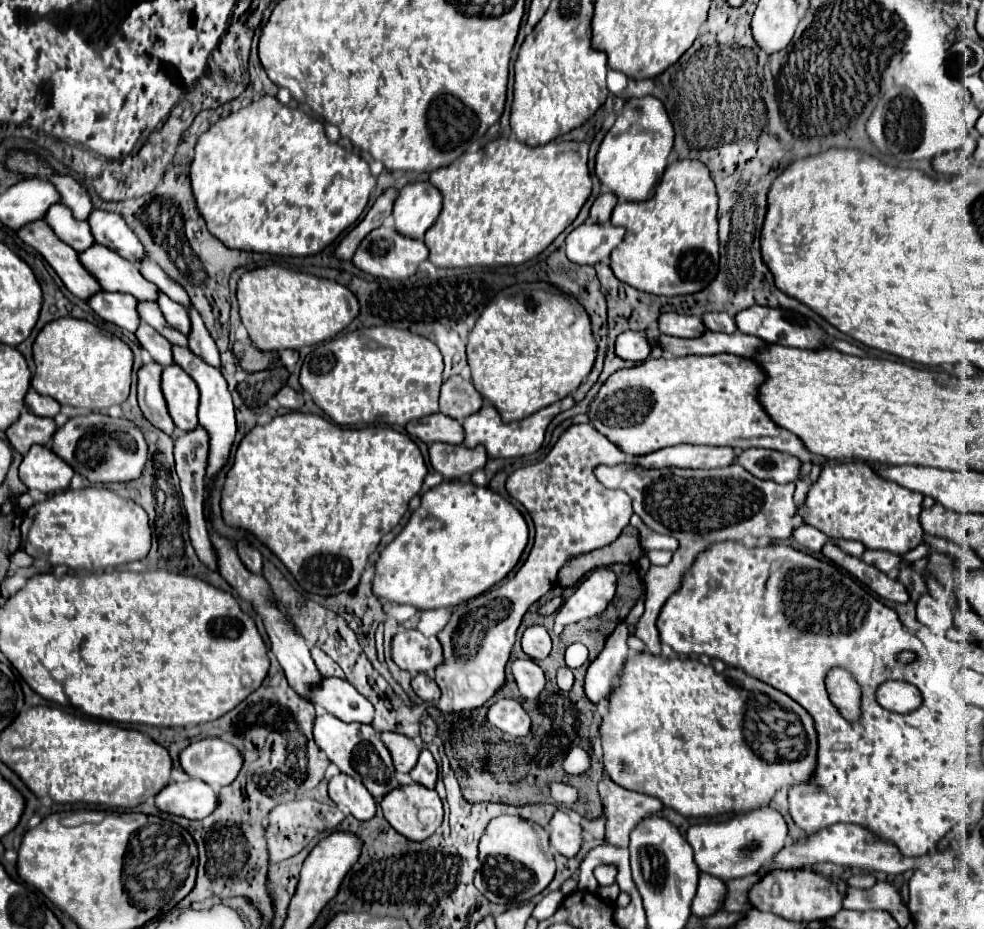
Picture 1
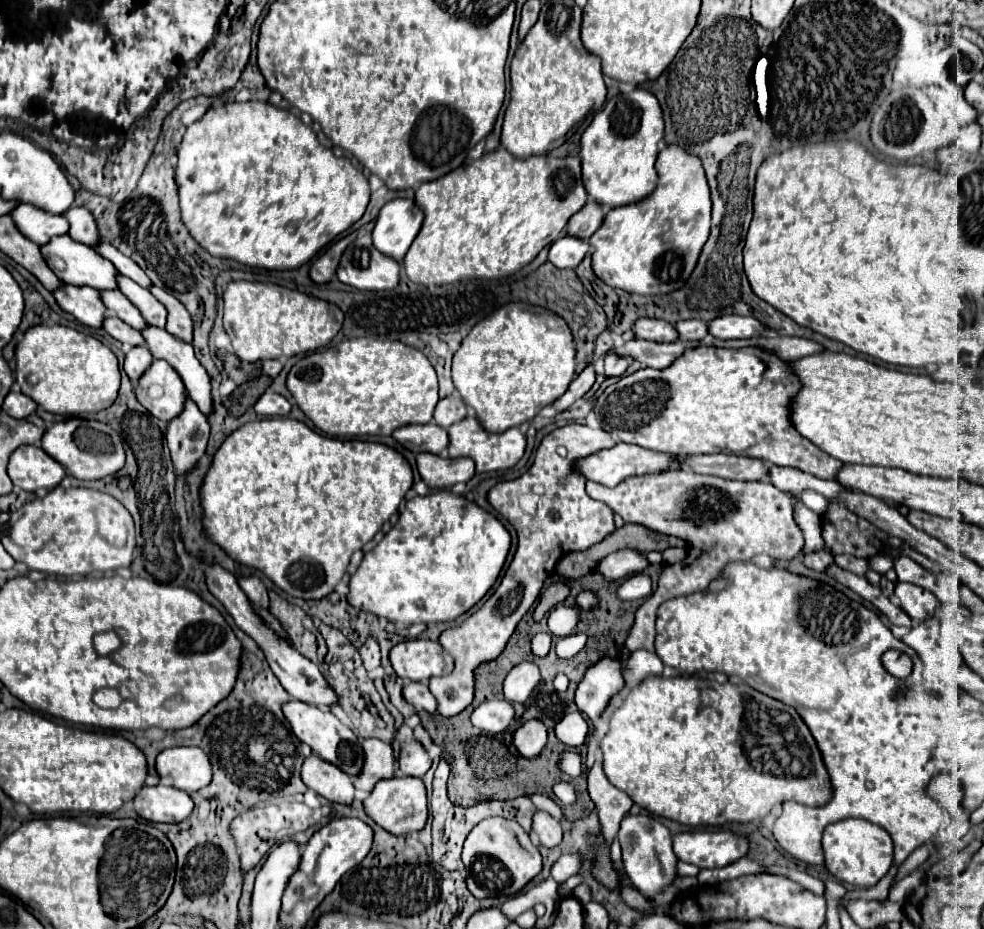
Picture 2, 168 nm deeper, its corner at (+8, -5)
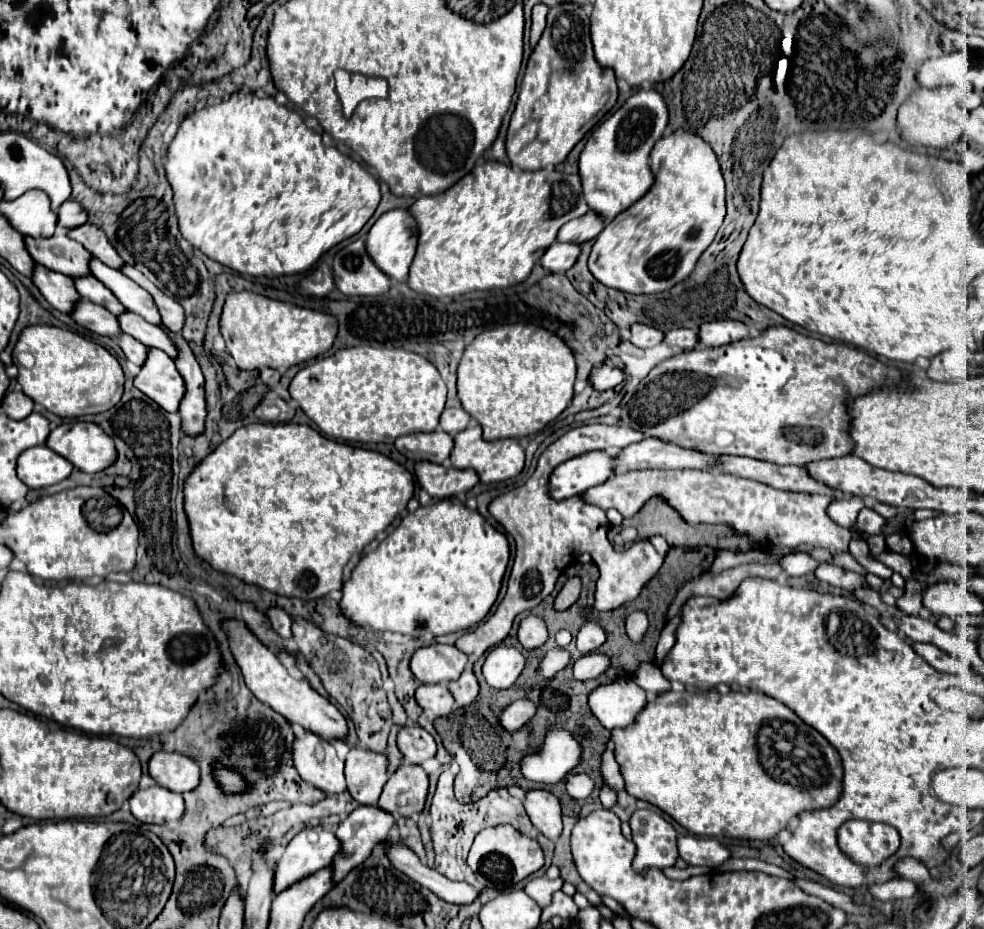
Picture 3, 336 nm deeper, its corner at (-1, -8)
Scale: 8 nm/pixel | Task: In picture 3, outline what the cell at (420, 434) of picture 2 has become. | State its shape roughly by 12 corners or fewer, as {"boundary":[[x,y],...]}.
{"boundary":[[442,430],[400,436],[400,452],[442,464],[454,438]]}

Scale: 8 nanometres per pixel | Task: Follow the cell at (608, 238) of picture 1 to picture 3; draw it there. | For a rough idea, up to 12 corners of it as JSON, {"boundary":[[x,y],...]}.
{"boundary":[[554,242],[540,262],[550,272],[568,272],[580,244]]}

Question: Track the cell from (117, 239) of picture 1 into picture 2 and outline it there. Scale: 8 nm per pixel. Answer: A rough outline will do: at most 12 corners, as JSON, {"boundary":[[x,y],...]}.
{"boundary":[[71,207],[67,235],[95,247],[101,239],[93,215],[85,207]]}

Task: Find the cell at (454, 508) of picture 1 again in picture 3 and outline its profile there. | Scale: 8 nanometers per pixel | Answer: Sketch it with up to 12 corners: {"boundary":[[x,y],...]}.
{"boundary":[[458,498],[402,518],[344,582],[358,626],[478,624],[508,538]]}

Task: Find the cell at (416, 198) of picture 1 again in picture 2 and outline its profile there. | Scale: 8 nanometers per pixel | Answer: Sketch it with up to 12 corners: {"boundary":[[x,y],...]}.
{"boundary":[[393,199],[377,215],[373,245],[403,261],[421,229],[411,199]]}

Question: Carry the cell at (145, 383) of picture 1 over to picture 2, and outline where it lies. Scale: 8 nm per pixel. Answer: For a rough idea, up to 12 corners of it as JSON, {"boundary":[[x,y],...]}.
{"boundary":[[137,345],[125,355],[123,369],[131,381],[141,377],[153,357]]}

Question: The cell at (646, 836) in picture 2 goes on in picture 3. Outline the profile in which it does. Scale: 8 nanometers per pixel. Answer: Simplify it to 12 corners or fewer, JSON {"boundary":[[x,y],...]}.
{"boundary":[[654,810],[630,818],[634,870],[670,868],[676,830]]}

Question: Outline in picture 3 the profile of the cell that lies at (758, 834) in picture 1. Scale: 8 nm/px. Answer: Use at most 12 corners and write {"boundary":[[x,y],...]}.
{"boundary":[[680,836],[678,852],[688,864],[718,868],[730,858],[722,842]]}

